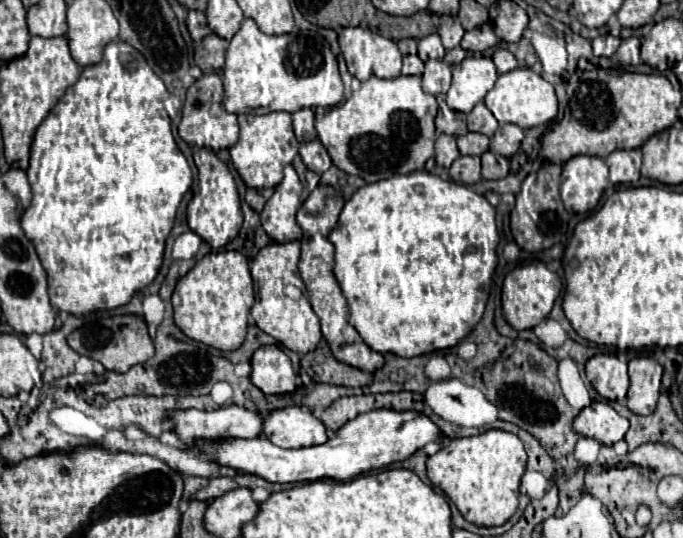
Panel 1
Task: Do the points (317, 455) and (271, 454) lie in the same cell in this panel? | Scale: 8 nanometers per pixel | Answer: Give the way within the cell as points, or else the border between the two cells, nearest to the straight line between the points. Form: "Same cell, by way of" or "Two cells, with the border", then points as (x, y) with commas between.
Same cell, by way of (289, 456)

